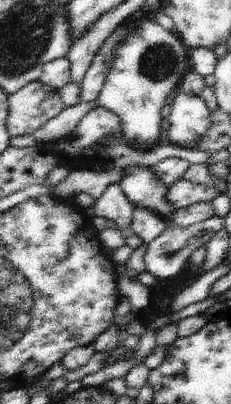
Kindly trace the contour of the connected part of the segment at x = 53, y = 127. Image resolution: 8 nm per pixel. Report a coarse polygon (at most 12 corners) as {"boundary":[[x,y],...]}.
{"boundary":[[94,102],[67,107],[60,116],[40,128],[40,144],[70,138],[92,110],[102,107]]}

